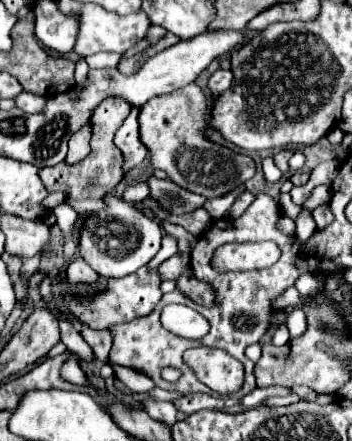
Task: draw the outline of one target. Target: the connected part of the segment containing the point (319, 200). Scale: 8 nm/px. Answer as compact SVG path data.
M317 186L317 188L313 190L313 194L311 194L311 198L303 204L303 208L309 210L309 212L313 212L317 206L327 204L329 198L331 198L331 188L329 188L329 186Z

